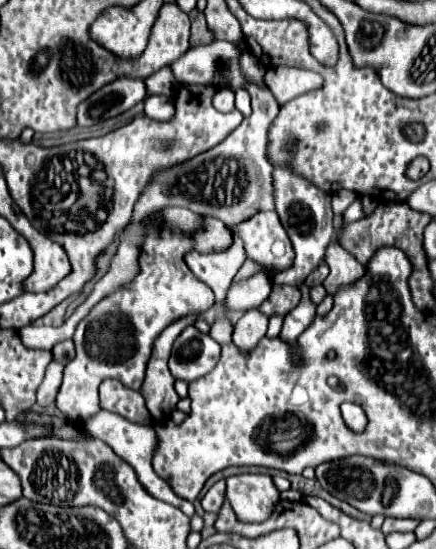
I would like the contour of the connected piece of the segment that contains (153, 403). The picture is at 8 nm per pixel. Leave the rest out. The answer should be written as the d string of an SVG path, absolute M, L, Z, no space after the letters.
M193 313L193 315L185 315L177 321L173 321L155 339L151 359L148 361L145 372L145 381L140 390L145 398L146 407L155 421L163 421L175 409L175 405L179 401L179 395L173 389L175 379L167 367L167 361L171 355L173 341L179 337L179 333L185 327L193 325L197 321L197 317L199 317L199 313Z

